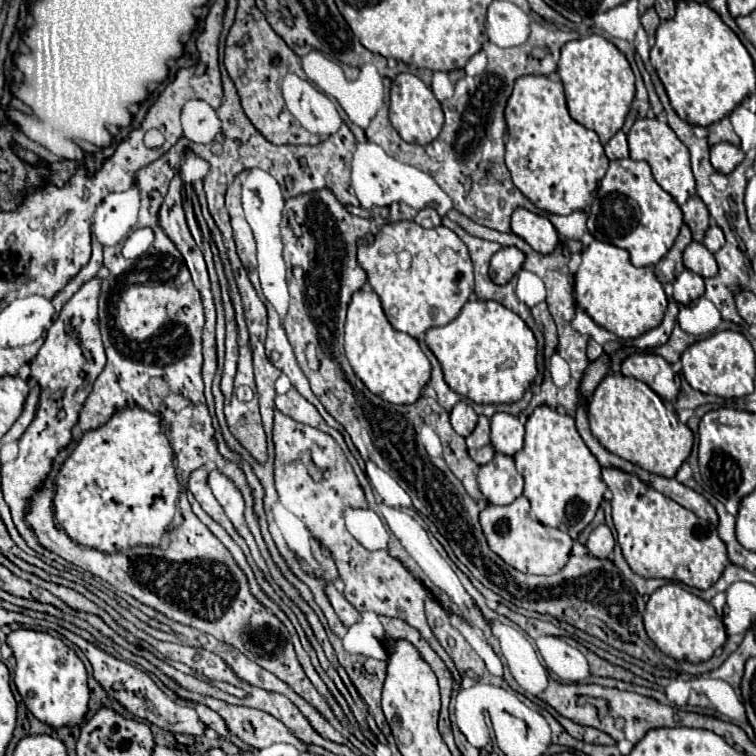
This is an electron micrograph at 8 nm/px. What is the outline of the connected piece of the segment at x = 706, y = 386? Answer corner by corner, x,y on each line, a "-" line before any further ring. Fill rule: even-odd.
721,330
711,334
709,338
697,340
683,352
681,364
683,364
683,376
689,382
689,386
703,394
713,394
721,398
739,398
753,392
755,352
749,340
739,332

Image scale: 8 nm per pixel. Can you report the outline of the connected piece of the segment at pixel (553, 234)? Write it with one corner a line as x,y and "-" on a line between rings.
517,208
511,218
511,230
513,234
521,236
533,250
545,254
553,252
553,248
559,242
559,234
553,228
553,224
539,214
533,214
525,208

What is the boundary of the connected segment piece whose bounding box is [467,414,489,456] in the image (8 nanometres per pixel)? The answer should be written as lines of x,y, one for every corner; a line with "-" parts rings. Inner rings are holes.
479,416
479,422
477,422
477,428
473,430
473,434
467,438
467,448
473,456
473,452
477,452
481,446
489,444
489,418
487,416

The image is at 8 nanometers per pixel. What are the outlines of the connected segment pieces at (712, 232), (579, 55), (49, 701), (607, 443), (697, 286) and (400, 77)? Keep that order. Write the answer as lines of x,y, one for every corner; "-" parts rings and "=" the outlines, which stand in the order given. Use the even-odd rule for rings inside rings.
711,224
711,226
709,226
709,230
707,230
707,234
705,234
703,244
705,244
705,246
707,246
707,250
711,250
711,252
719,250
719,248
725,244
723,230
721,230
717,224
=
599,34
571,40
561,48
557,74
565,88
567,108
573,120
597,132
601,144
607,144
623,126
635,96
635,76
625,54
=
17,628
7,634
7,644
17,660
13,682
33,716
49,726
79,724
87,712
89,702
87,670
81,658
63,640
29,628
=
607,374
589,402
589,424
593,436
615,456
641,466
651,474
659,474
663,478
673,478
681,464
689,458
693,448
693,432
681,424
674,410
667,408
665,402
657,396
645,382
627,378
623,374
=
683,270
681,276
677,276
677,280
673,282
673,300
679,304
689,304
691,300
703,296
703,292
705,292
703,278
691,270
=
397,74
391,84
391,102
389,102
389,120
393,128
405,142
429,144
437,138
443,128
443,110
439,100
433,96
431,88
425,86
413,74

